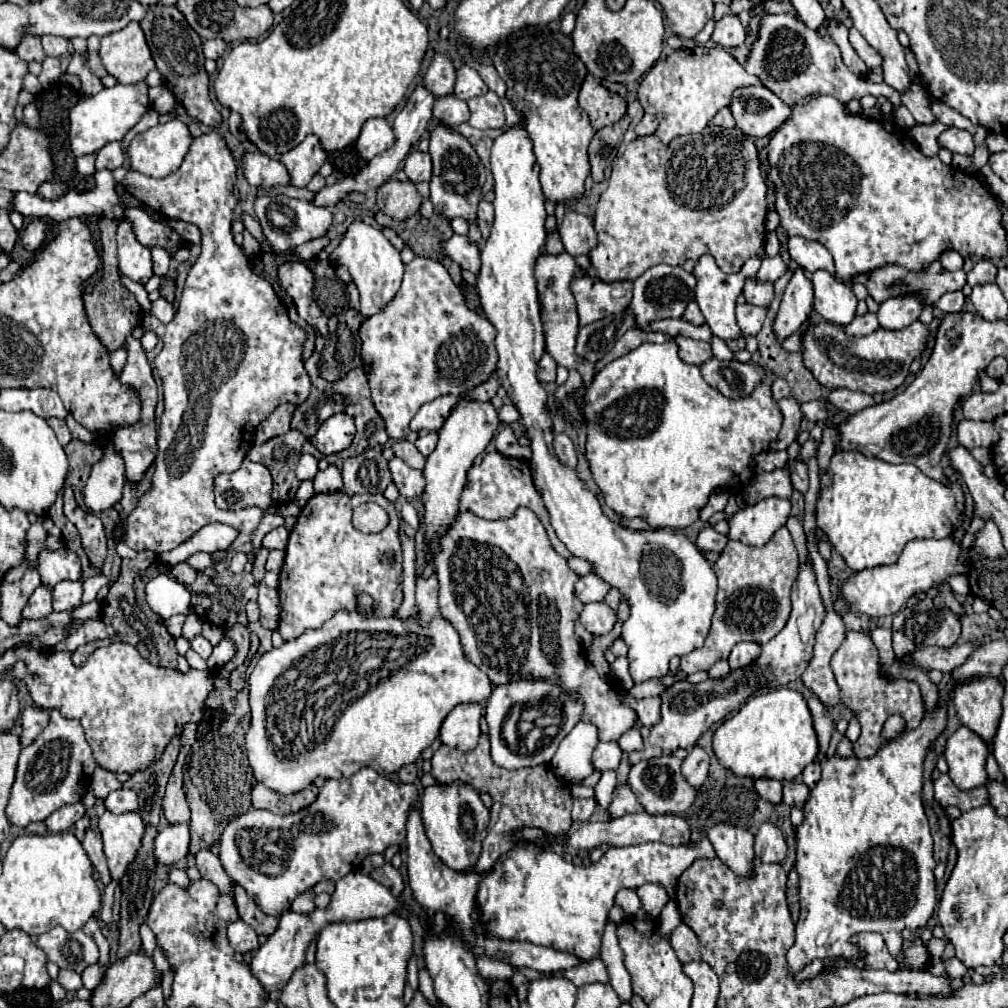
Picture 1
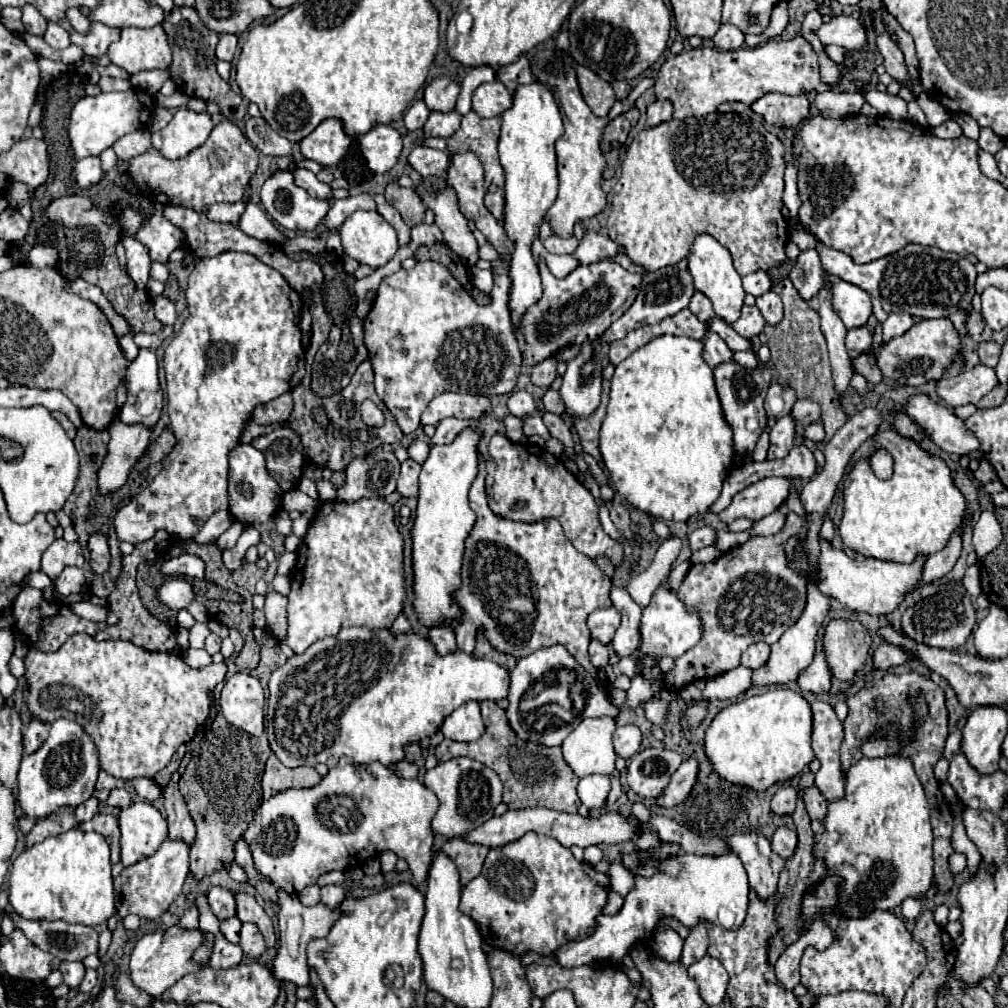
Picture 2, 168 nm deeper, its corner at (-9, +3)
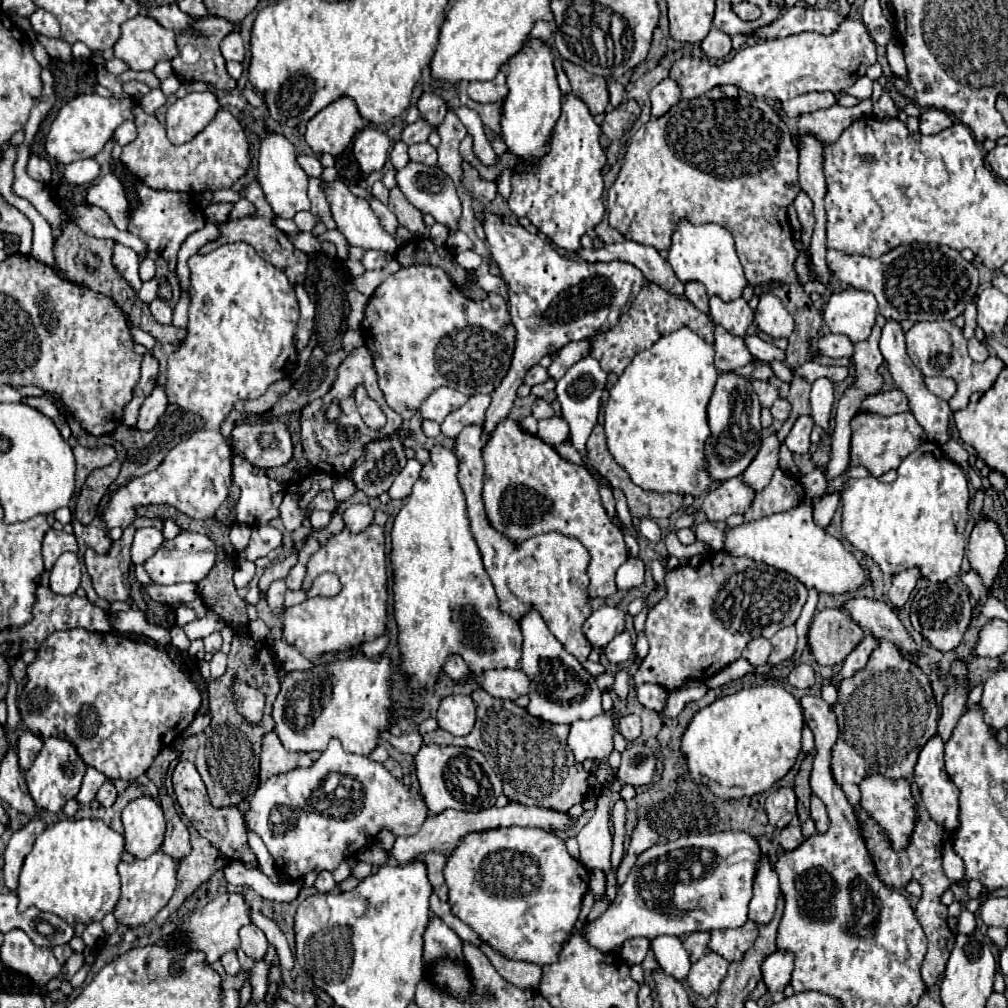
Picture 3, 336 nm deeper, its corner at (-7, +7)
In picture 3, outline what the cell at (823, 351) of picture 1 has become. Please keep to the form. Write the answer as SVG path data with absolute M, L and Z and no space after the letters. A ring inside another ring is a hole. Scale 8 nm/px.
M917 322L913 328L905 334L907 340L907 354L913 360L913 364L921 370L923 376L945 376L953 378L957 384L957 392L953 396L953 402L949 402L951 410L961 410L969 404L969 396L973 392L987 392L993 382L997 380L1001 368L1005 368L1003 360L997 356L991 356L991 366L977 366L967 354L967 340L963 338L961 328L957 328L953 322Z

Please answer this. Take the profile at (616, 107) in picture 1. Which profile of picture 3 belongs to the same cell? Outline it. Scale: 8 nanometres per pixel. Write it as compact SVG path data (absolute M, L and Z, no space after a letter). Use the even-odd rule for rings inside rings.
M563 60L563 72L567 74L573 94L583 100L589 108L591 114L603 114L607 104L609 104L609 92L607 92L607 82L601 76L585 72L581 66Z

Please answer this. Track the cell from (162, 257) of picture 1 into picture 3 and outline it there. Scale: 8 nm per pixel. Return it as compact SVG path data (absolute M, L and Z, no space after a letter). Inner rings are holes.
M139 182L137 184L137 196L141 200L139 208L131 214L131 220L129 220L129 232L139 236L145 246L149 250L155 250L159 252L159 256L167 262L169 270L175 272L175 266L177 266L177 252L183 244L183 240L201 230L205 226L205 216L203 216L203 210L201 206L195 202L193 194L189 192L165 192L165 190L153 190L149 188L147 184Z

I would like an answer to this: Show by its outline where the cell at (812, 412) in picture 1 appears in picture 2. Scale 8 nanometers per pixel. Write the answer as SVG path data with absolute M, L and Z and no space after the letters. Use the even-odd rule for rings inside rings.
M797 400L791 410L791 416L795 416L797 422L809 426L811 422L817 422L821 418L821 408L813 400Z

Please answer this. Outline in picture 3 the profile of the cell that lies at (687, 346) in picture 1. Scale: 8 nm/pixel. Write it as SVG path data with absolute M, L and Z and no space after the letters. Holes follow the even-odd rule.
M715 328L715 366L717 370L729 372L741 368L753 360L745 340L741 336L729 334L725 328Z

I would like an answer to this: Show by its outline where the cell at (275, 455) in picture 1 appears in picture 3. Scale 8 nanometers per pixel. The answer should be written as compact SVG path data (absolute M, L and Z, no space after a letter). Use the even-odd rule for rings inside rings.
M283 422L239 424L231 432L233 452L257 468L283 466L293 456L293 442Z

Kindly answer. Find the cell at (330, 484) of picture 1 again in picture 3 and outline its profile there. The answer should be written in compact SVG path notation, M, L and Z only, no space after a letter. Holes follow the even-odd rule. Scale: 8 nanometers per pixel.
M339 476L339 478L335 478L335 482L333 482L333 494L335 494L335 498L337 498L337 502L345 502L345 500L349 500L353 494L355 494L355 486L351 484L351 480L349 478L345 478L345 476Z

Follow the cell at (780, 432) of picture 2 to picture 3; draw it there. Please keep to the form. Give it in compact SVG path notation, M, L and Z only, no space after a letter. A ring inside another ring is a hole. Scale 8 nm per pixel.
M775 434L767 436L767 438L763 440L761 450L757 452L755 460L753 460L753 462L747 466L747 470L743 472L745 484L747 484L749 488L753 488L755 492L761 492L761 490L769 484L769 480L771 480L775 468L777 468L779 446L781 446L781 442L777 440Z

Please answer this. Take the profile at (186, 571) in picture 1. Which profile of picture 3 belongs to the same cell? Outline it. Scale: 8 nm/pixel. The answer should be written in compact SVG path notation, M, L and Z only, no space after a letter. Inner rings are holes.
M181 530L175 538L163 540L163 544L157 548L157 552L143 562L145 572L149 578L157 584L177 584L177 582L201 582L211 568L215 566L217 560L217 550L215 544L209 536L199 534L199 532L187 532Z

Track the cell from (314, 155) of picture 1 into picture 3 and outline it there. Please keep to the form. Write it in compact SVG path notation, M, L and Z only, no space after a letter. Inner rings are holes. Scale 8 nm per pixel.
M341 96L315 114L307 122L305 140L317 154L341 154L351 142L353 134L365 128L365 120L361 118L357 104L349 96Z

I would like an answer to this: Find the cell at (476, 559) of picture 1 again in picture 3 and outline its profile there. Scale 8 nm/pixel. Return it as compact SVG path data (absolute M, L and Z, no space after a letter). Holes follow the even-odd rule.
M475 424L465 426L461 434L455 438L453 450L459 462L459 484L465 492L471 530L481 550L485 570L489 572L489 578L499 596L501 610L509 612L509 616L519 620L529 608L537 608L545 618L551 634L561 642L561 646L569 654L573 654L579 662L585 662L591 652L591 644L585 640L581 630L583 622L591 614L589 596L585 596L585 584L589 584L589 576L587 576L589 552L585 552L585 546L579 540L573 540L559 532L533 536L523 544L515 546L509 538L501 536L489 524L481 498L483 472L485 472L485 464L481 458L481 448L485 442L481 440L481 436L483 436L481 426Z

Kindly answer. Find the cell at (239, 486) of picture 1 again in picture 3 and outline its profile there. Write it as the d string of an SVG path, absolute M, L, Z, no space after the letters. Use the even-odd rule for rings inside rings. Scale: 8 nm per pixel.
M233 456L233 482L241 488L237 500L237 522L251 528L265 526L279 516L279 504L283 500L285 488L271 480L269 476L253 474L253 468L241 456Z

